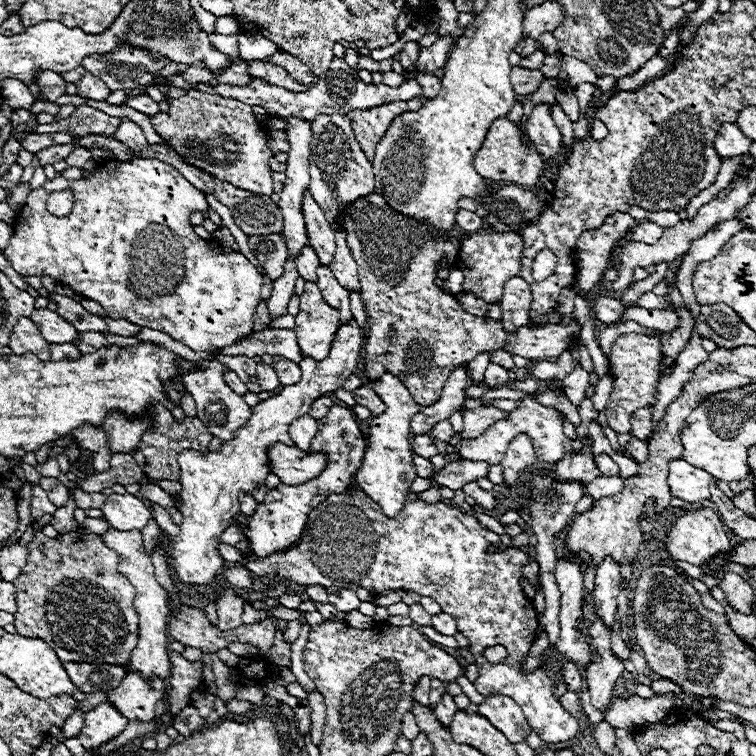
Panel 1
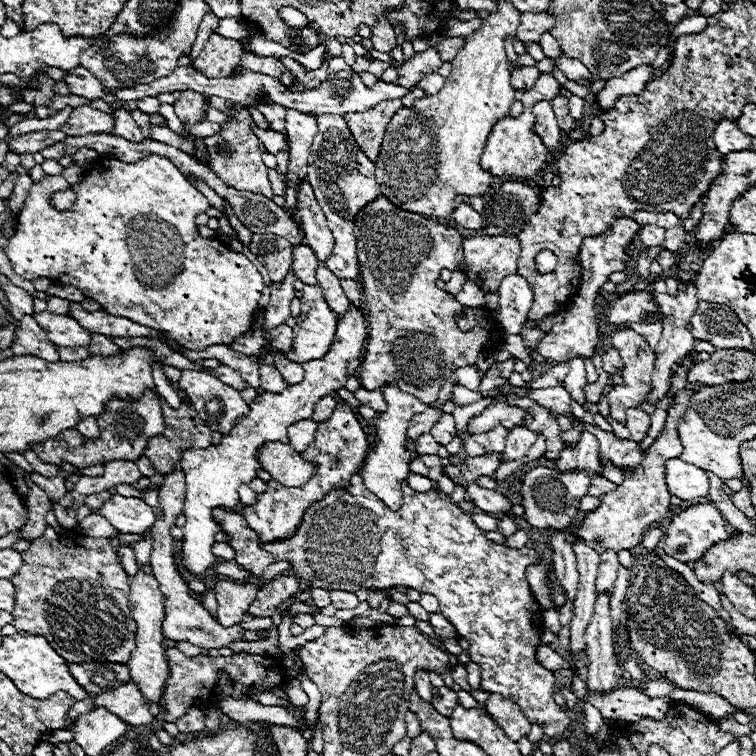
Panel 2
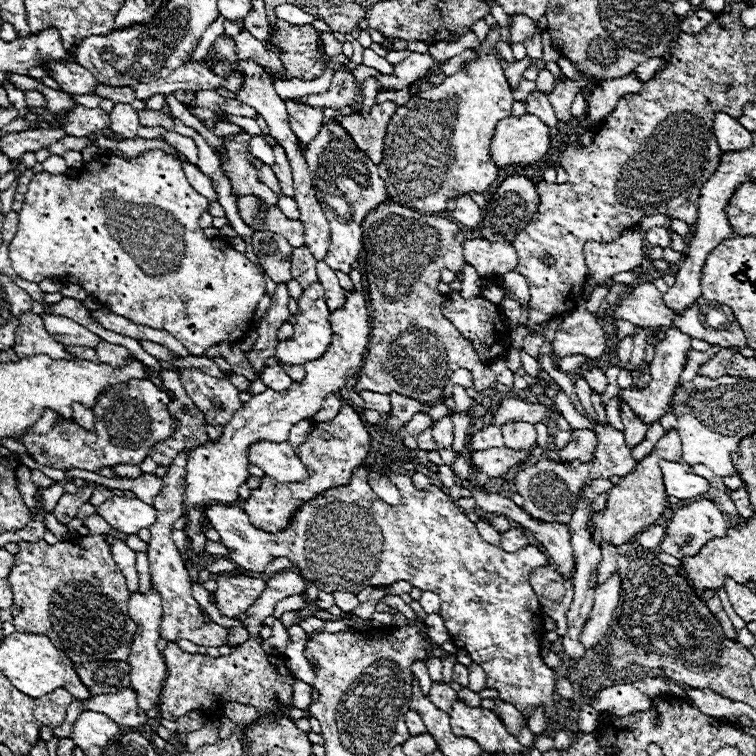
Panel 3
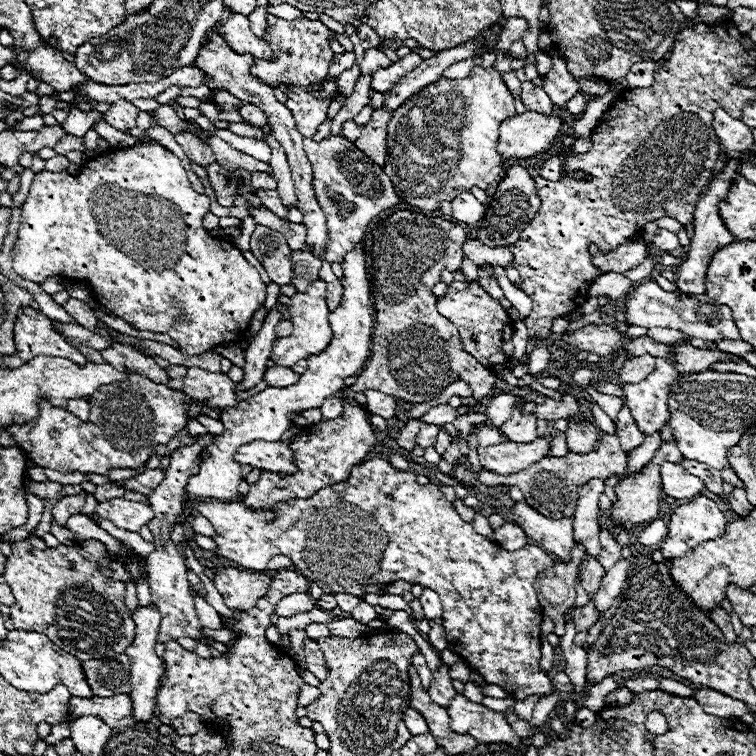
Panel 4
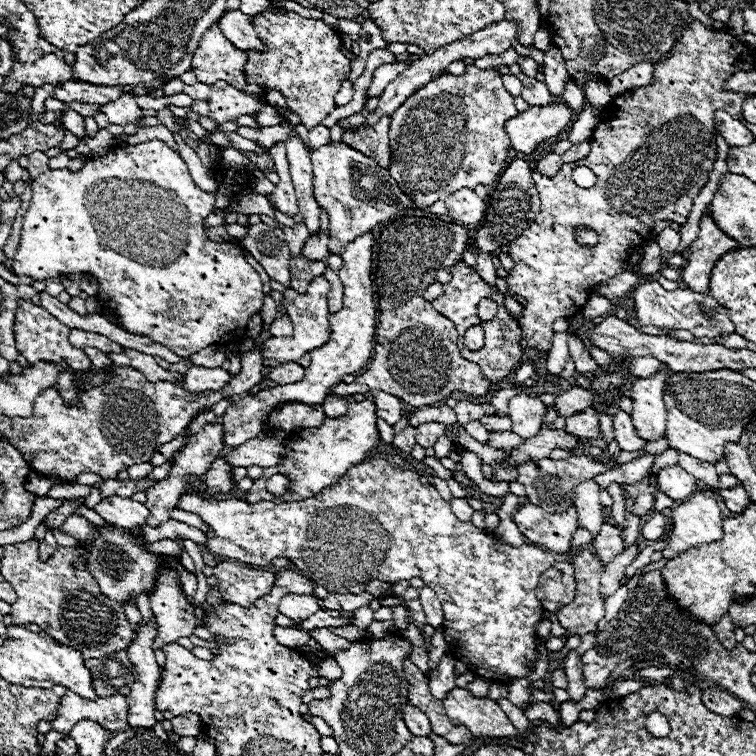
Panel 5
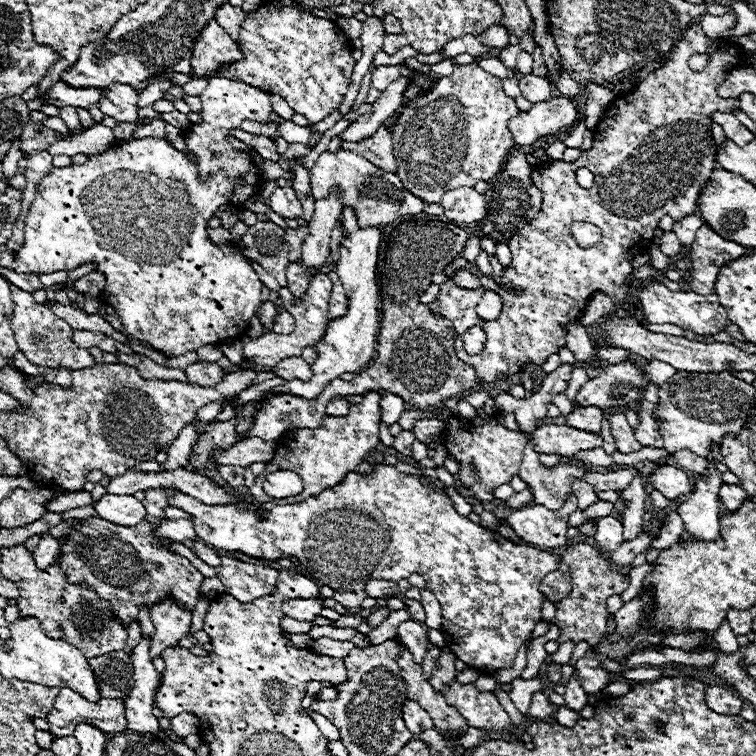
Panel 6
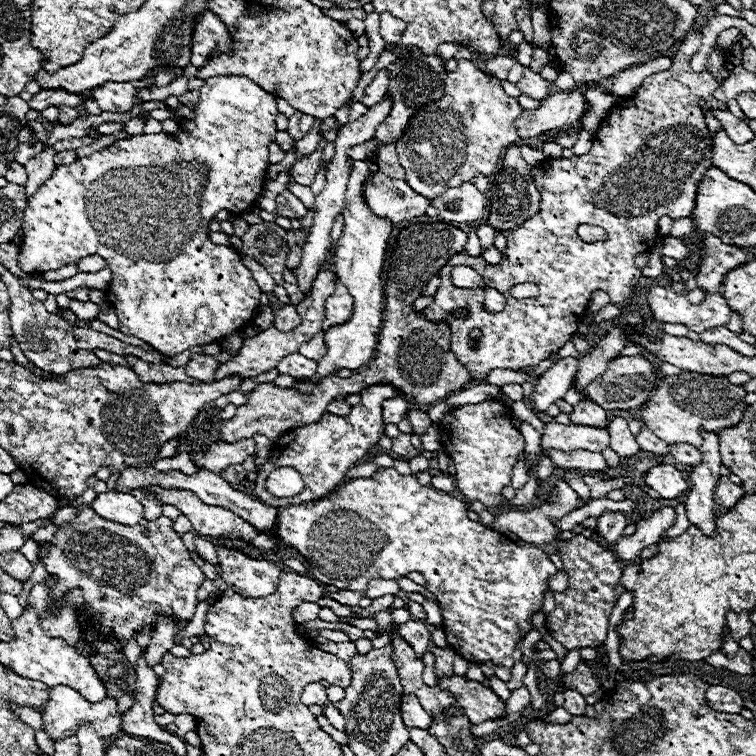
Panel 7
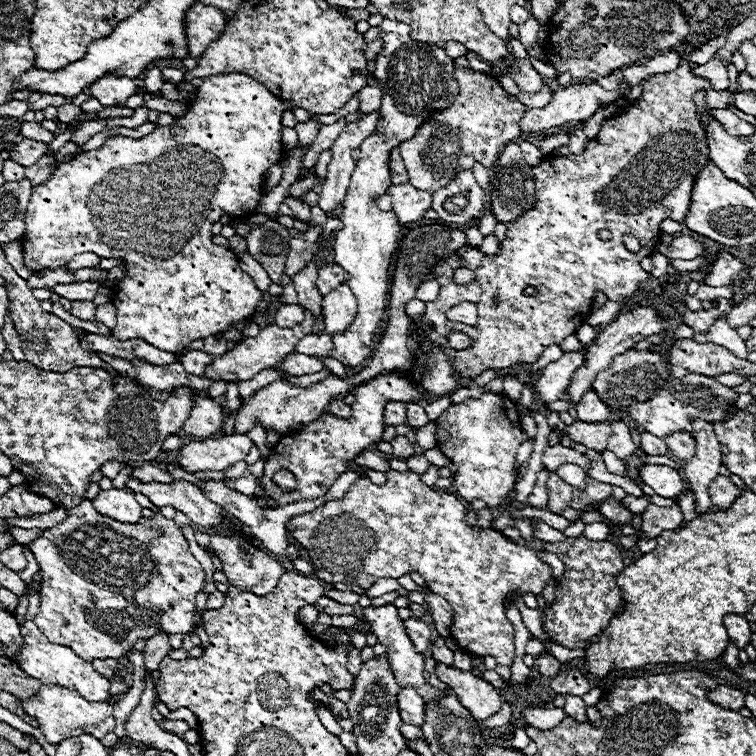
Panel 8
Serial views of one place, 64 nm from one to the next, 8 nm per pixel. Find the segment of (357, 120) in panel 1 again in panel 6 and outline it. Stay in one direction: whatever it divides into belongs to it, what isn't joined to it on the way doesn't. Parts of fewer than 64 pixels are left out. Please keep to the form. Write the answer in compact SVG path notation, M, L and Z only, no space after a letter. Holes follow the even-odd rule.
M382 124L370 138L364 138L360 142L344 142L342 146L348 150L354 150L356 154L362 154L366 160L380 166L380 170L396 172L392 138L390 138L390 130L386 124Z

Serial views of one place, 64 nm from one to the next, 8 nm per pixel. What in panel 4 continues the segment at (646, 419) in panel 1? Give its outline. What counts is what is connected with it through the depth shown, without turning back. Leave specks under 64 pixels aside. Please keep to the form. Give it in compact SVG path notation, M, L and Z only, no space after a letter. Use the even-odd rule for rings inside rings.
M622 406L620 414L618 414L618 422L616 422L616 432L620 434L622 438L622 448L628 452L628 450L634 450L636 446L640 446L644 442L644 432L640 432L638 424L634 422L630 410L626 406Z

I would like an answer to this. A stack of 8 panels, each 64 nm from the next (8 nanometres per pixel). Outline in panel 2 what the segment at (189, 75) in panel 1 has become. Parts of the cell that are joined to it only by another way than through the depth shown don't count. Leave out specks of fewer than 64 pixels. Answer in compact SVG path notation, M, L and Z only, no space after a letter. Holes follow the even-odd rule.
M210 36L204 44L200 56L192 62L194 70L202 72L208 78L230 76L230 72L240 62L240 44L238 40L226 40L224 36Z

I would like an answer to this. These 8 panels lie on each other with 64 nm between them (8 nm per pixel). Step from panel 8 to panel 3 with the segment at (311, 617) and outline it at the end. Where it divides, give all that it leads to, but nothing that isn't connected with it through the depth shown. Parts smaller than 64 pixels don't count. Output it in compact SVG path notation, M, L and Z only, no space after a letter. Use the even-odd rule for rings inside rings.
M300 594L288 596L288 598L284 598L276 604L276 618L280 618L286 610L300 610L300 608L306 608L306 606L308 606L308 602Z

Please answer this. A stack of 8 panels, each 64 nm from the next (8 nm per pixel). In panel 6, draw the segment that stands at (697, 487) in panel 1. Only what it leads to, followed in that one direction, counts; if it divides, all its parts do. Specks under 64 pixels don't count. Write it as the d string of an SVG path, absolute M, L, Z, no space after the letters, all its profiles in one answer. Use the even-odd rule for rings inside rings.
M662 466L650 474L652 486L662 492L668 500L676 500L688 492L692 492L694 484L688 474L676 466Z

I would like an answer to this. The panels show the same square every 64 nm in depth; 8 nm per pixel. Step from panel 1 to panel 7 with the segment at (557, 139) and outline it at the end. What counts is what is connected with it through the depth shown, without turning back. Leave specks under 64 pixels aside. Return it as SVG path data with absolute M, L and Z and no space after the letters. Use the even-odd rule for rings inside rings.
M522 68L524 74L516 82L516 86L522 90L522 94L534 98L534 100L544 100L550 90L550 82L544 80L540 74L534 74L530 68Z

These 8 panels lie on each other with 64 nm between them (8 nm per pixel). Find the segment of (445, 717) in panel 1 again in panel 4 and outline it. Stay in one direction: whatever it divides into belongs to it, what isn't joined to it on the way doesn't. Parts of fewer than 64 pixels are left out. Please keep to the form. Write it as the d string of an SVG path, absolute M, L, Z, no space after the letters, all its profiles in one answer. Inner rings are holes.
M442 664L440 670L434 674L432 678L432 684L430 684L430 690L428 690L432 702L436 702L438 706L442 708L448 708L450 700L454 698L456 690L452 688L452 678L448 676L448 668Z

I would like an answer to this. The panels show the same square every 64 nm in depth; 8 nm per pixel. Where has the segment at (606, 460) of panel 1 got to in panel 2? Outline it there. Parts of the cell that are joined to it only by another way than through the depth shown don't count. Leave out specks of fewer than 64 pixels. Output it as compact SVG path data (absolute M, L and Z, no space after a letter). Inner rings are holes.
M608 460L608 462L602 462L602 472L604 472L604 476L610 478L612 482L618 482L618 484L620 484L620 482L624 480L624 474L622 474L610 460Z

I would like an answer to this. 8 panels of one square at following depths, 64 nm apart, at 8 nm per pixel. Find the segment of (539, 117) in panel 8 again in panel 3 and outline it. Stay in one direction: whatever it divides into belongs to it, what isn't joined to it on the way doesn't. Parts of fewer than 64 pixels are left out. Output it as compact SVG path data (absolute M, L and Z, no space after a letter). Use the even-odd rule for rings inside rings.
M534 114L500 120L490 142L490 158L502 170L506 166L526 168L538 164L550 148L548 128Z

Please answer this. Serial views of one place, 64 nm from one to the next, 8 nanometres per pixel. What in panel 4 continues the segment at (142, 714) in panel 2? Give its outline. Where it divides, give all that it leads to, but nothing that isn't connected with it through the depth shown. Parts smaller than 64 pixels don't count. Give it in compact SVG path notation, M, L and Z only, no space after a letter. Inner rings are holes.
M116 694L108 698L102 698L102 696L74 698L72 696L68 704L68 712L74 714L74 718L80 718L82 714L100 714L100 718L106 720L108 726L114 726L118 732L138 724L132 716L130 694Z

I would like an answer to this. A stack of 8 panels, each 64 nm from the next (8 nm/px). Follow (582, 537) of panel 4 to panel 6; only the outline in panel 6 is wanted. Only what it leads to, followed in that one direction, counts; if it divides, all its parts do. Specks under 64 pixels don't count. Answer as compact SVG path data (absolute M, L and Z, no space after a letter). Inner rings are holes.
M574 480L572 492L574 492L576 500L578 500L580 510L586 510L590 504L594 504L598 500L598 494L594 492L594 486L588 484L588 482L582 482L582 480Z

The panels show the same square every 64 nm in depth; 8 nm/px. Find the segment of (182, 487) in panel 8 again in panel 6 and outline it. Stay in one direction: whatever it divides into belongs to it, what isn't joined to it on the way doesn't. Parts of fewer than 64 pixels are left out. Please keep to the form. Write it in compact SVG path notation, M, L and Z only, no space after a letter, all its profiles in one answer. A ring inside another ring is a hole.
M376 464L374 470L370 474L360 474L360 472L348 472L342 482L338 486L332 486L332 488L326 488L320 496L314 496L314 498L308 498L304 502L298 502L298 504L284 504L284 506L278 506L278 504L202 504L198 502L196 498L190 498L182 492L178 492L172 500L170 500L170 506L176 506L188 514L194 516L194 528L196 528L196 534L204 540L204 544L212 546L214 550L218 552L242 552L246 556L252 556L252 558L262 558L262 560L278 560L278 558L286 558L286 556L294 556L300 564L300 568L306 572L308 578L314 578L314 582L318 582L318 586L330 586L332 590L336 592L360 592L364 590L366 582L368 580L392 580L392 582L398 582L402 578L408 578L410 574L420 574L424 580L426 580L426 588L434 592L434 596L438 598L438 602L442 604L442 616L448 620L448 622L442 622L442 632L444 632L444 638L446 638L446 646L452 654L456 654L464 664L468 664L470 668L478 670L480 674L494 674L496 670L502 670L502 668L512 668L514 666L514 658L518 654L518 650L530 642L530 634L536 626L536 622L542 620L542 602L544 602L544 596L542 592L538 590L542 578L548 574L548 572L554 572L558 568L558 560L554 554L550 552L544 552L544 550L538 550L538 548L532 548L528 544L512 544L510 540L506 540L504 536L500 536L498 532L490 532L474 522L470 522L468 518L460 518L452 506L452 500L446 496L446 494L440 494L436 492L432 486L422 486L418 476L416 474L404 474L400 470L396 470L396 466L388 466L388 464ZM256 510L264 510L264 516L258 518L256 516Z

